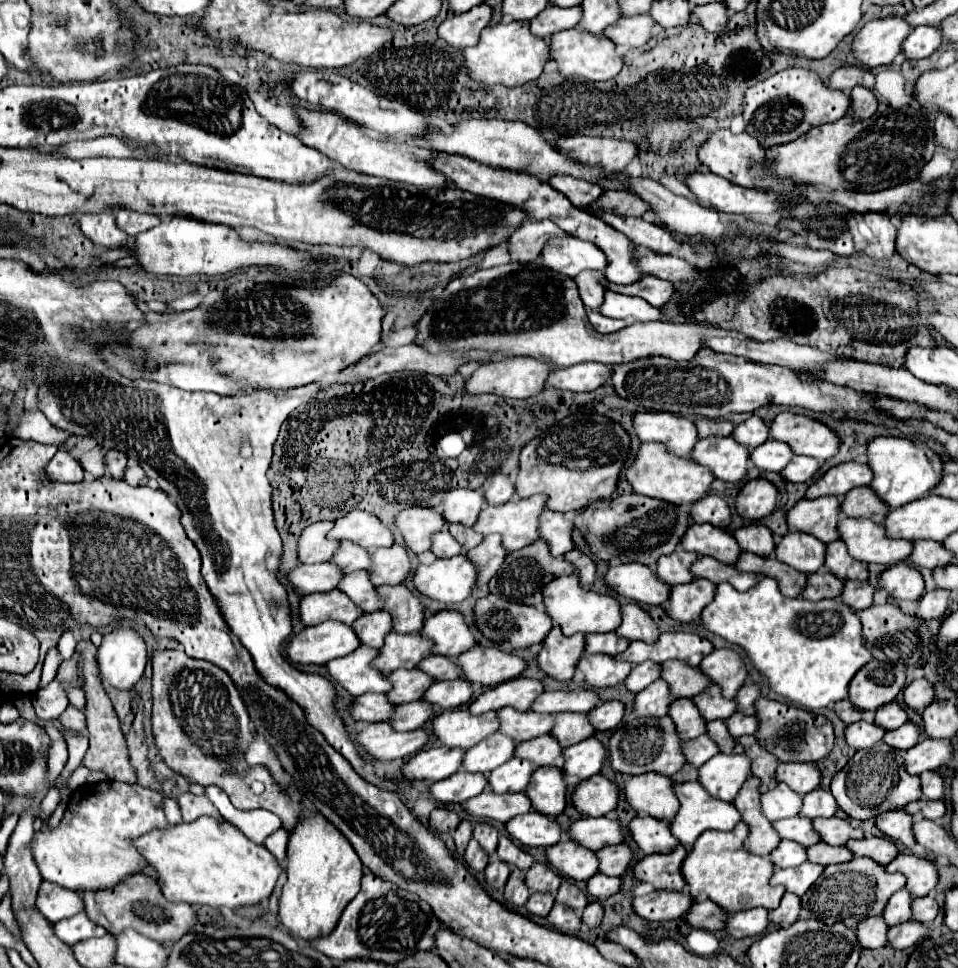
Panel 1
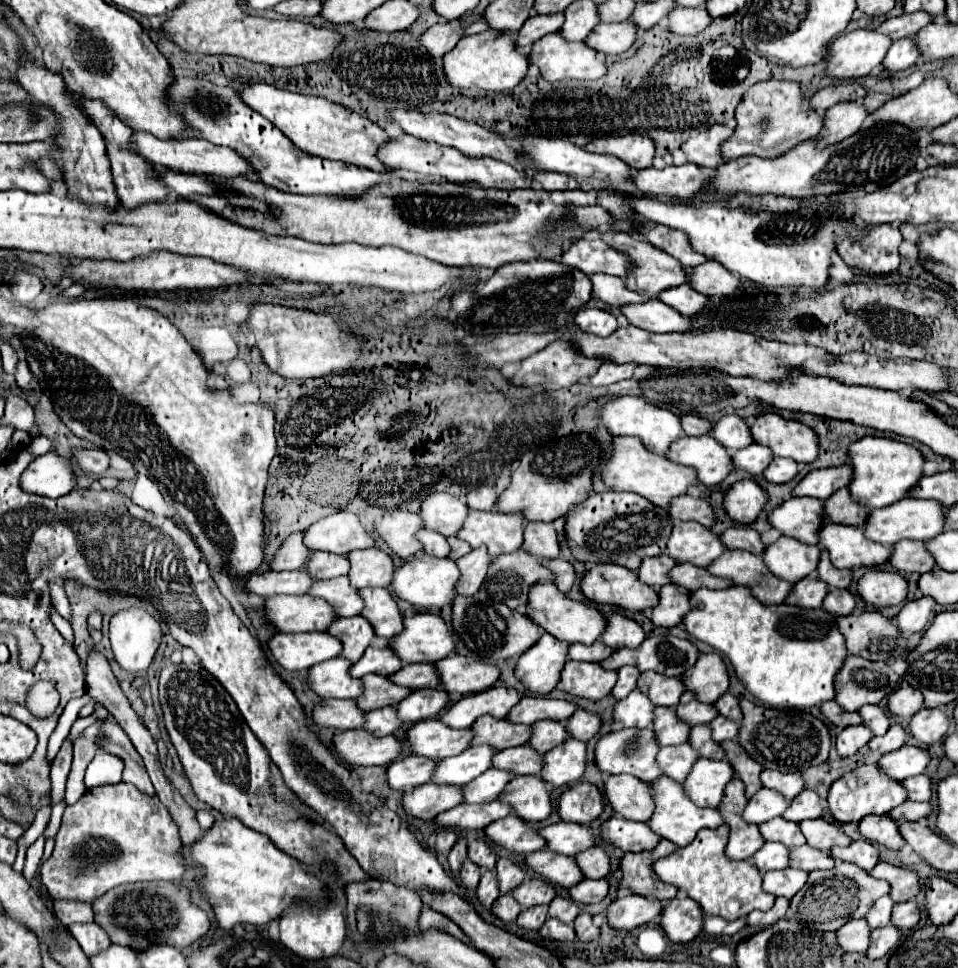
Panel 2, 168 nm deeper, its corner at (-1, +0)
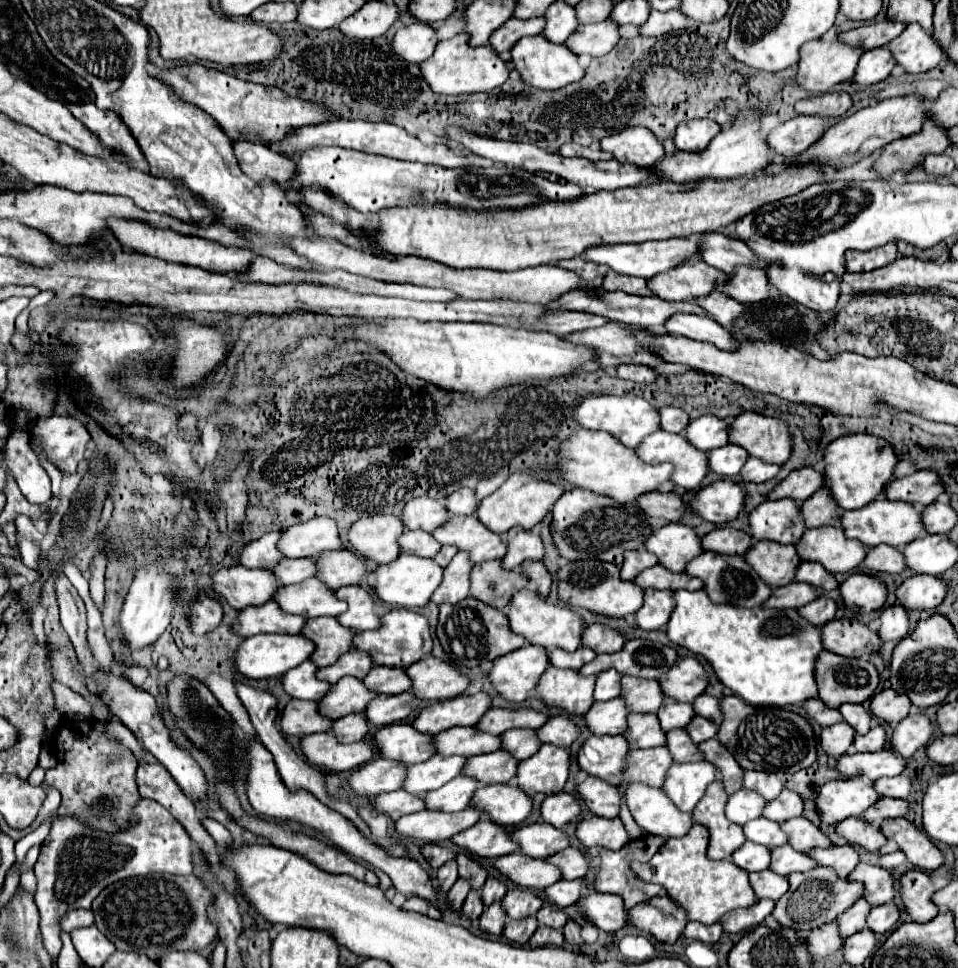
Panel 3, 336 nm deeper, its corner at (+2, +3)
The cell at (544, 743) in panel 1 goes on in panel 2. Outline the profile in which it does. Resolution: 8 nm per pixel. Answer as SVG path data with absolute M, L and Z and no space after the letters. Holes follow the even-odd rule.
M526 744L514 746L514 748L500 750L492 766L510 770L518 776L524 776L524 774L540 776L540 770L544 768L544 754L540 754L538 750L532 750L532 746L526 746Z

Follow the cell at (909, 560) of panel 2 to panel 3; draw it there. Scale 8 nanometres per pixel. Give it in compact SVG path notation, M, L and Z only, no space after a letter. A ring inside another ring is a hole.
M877 545L867 549L863 563L873 573L901 573L907 569L903 563L901 549L889 547L889 545Z

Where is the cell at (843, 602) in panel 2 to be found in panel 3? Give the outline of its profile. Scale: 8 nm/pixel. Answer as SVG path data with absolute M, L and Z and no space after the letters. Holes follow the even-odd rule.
M819 597L815 599L813 603L807 603L805 607L797 609L797 613L803 617L803 619L809 619L809 623L815 623L815 625L823 625L827 621L831 621L835 617L835 601L829 599L829 597Z

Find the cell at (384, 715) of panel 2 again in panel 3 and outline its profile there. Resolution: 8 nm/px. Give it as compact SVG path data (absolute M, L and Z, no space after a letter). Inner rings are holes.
M353 713L333 721L331 733L335 735L335 739L339 739L339 743L355 743L369 733L369 725L363 713Z

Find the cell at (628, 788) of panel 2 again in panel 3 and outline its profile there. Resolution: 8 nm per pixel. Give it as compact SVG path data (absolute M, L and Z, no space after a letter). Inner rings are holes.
M587 777L583 783L575 787L577 797L585 803L585 807L599 817L617 817L619 815L619 791L615 785L609 785L597 777Z

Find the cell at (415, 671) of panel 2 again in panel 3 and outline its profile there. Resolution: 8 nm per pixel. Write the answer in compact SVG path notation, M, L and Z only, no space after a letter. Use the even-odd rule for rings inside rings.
M373 667L369 675L365 675L363 683L371 691L377 691L377 695L397 695L411 689L411 681L405 671L395 667Z

